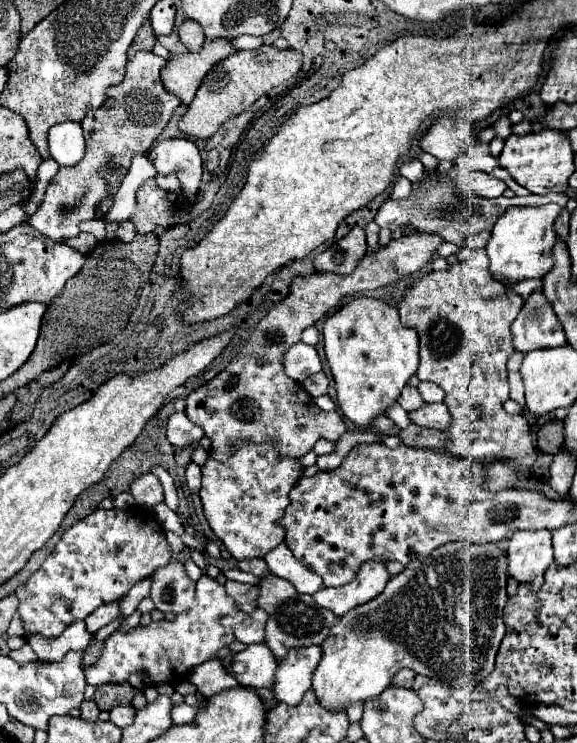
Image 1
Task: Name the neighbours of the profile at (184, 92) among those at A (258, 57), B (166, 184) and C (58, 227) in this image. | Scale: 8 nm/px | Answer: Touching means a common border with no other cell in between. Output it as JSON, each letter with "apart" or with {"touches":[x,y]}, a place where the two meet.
{"A":{"touches":[210,71]},"B":"apart","C":{"touches":[165,86]}}

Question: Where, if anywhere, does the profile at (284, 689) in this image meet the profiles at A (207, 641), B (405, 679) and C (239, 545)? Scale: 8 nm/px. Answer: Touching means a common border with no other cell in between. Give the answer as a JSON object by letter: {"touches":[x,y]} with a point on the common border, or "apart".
{"A":"apart","B":"apart","C":"apart"}

